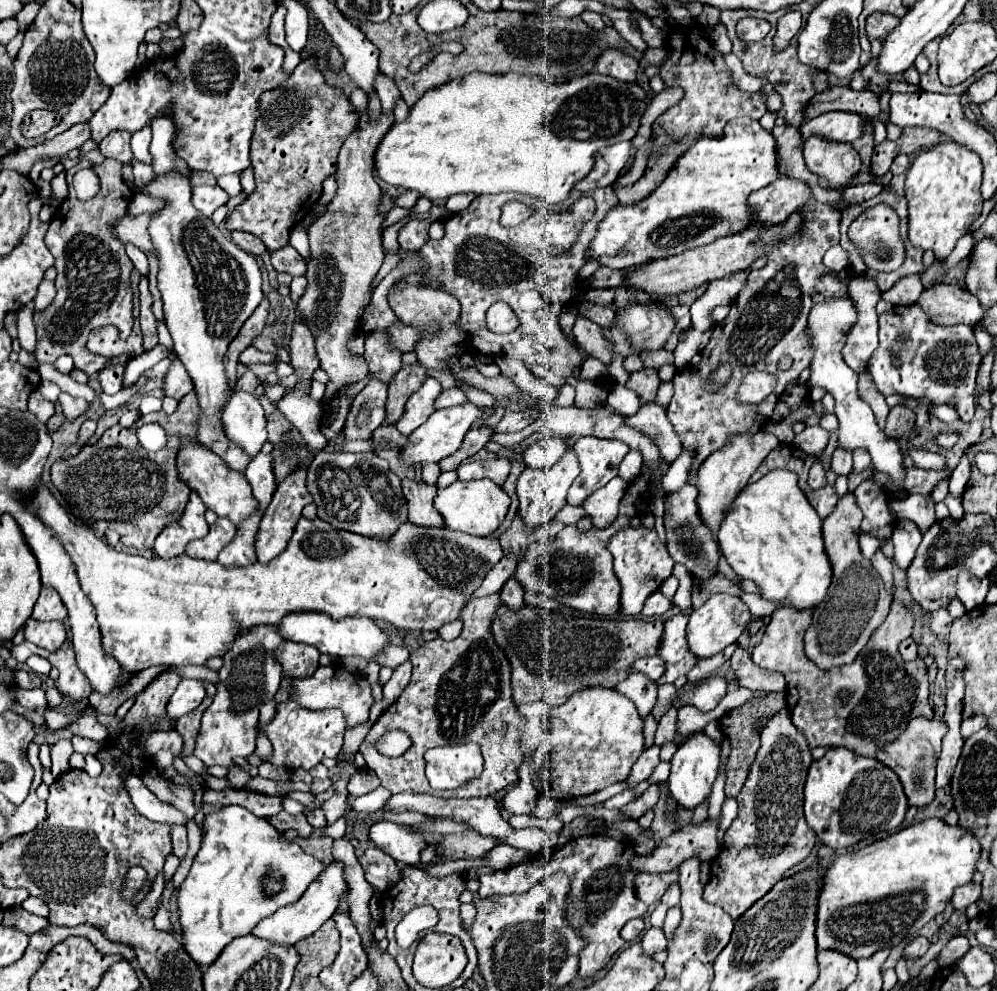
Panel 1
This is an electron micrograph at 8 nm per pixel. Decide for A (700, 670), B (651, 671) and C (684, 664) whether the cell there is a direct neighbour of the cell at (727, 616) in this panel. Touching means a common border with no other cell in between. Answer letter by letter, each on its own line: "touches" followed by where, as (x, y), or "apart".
A: touches (719, 652)
B: apart
C: touches (687, 638)

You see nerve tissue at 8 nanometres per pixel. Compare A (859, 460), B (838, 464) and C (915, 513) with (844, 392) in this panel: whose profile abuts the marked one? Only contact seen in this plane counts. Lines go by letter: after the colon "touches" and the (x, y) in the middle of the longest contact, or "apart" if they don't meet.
A: touches (867, 453)
B: touches (845, 447)
C: touches (899, 499)

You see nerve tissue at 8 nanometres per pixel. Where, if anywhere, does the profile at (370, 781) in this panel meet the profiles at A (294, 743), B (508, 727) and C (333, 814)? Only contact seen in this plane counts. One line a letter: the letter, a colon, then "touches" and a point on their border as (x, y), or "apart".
A: apart
B: touches (375, 774)
C: touches (348, 779)

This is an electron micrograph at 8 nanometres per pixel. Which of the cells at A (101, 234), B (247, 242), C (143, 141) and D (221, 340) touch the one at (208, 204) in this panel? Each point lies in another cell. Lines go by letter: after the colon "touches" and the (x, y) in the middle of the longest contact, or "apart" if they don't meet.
A: apart
B: apart
C: apart
D: touches (193, 204)

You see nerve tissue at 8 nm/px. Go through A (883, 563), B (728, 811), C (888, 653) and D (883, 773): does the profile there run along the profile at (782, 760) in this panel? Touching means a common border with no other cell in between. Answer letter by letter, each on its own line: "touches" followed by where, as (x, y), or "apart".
A: apart
B: touches (737, 814)
C: touches (798, 727)
D: touches (802, 804)

